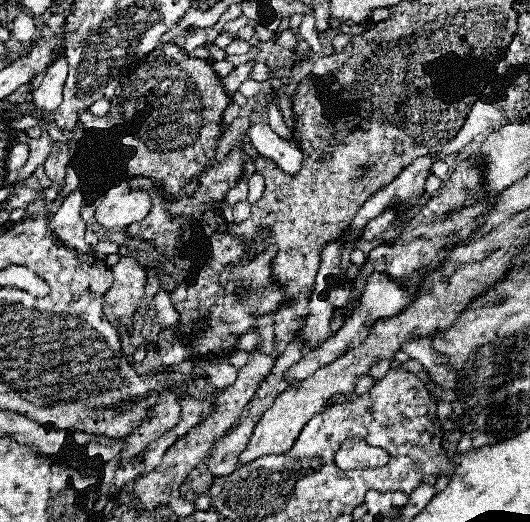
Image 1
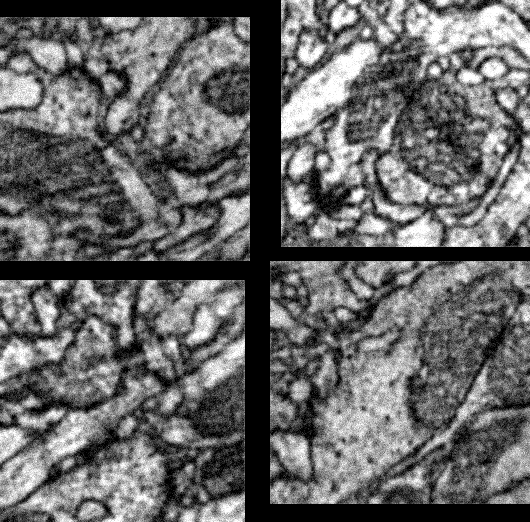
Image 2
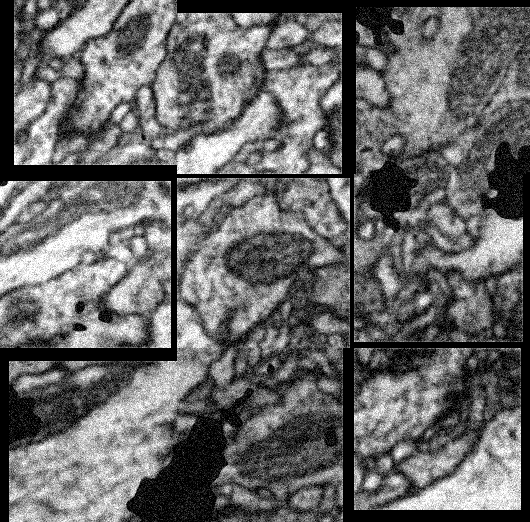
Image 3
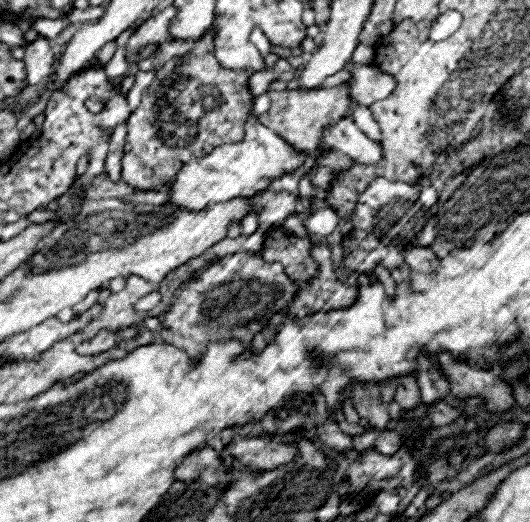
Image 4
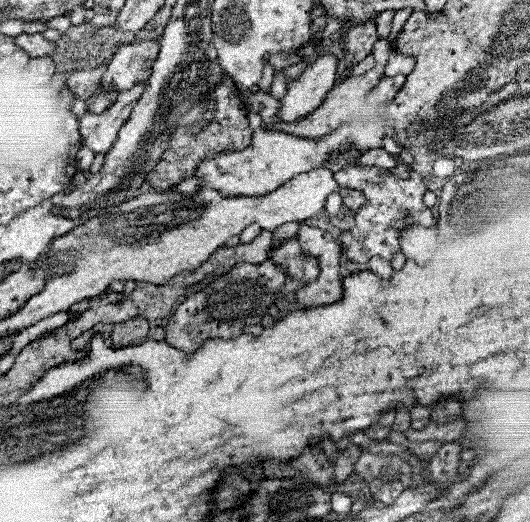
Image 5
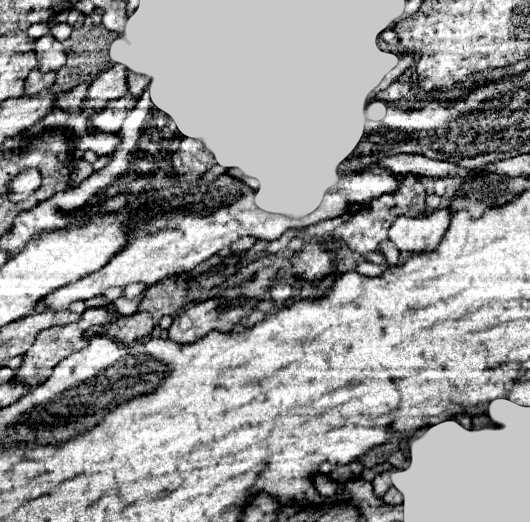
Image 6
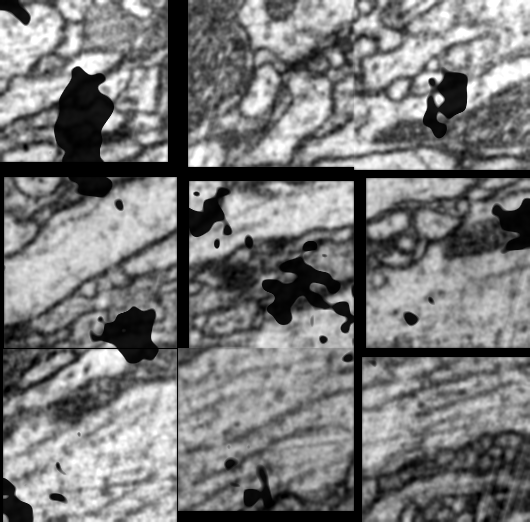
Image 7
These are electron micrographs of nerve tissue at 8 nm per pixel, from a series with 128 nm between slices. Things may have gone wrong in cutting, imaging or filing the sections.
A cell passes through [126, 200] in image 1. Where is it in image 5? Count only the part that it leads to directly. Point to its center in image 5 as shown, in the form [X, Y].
[274, 158]

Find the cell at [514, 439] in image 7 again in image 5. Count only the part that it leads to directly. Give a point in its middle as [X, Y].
[472, 409]

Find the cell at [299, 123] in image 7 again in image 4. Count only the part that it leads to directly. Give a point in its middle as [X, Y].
[348, 14]

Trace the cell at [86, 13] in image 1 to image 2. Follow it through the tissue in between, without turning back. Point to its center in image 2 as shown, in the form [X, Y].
[370, 121]

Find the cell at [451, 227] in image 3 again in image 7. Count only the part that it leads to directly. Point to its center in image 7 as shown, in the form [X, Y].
[430, 224]

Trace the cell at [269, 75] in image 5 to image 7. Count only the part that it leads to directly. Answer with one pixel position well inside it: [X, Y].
[274, 210]

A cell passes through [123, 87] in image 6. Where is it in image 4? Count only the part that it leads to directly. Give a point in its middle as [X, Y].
[181, 120]

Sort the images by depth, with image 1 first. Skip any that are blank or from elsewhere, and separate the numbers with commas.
1, 2, 3, 4, 5, 6, 7

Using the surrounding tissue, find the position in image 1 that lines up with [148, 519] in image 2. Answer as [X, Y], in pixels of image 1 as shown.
[423, 462]

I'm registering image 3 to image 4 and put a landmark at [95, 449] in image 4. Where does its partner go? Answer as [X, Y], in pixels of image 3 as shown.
[128, 411]

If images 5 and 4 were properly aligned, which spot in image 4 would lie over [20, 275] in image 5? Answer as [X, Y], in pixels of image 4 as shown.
[20, 275]

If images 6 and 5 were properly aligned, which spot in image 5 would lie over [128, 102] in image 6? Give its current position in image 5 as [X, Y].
[128, 102]

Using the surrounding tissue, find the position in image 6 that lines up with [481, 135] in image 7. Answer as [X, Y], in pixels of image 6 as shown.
[466, 140]

